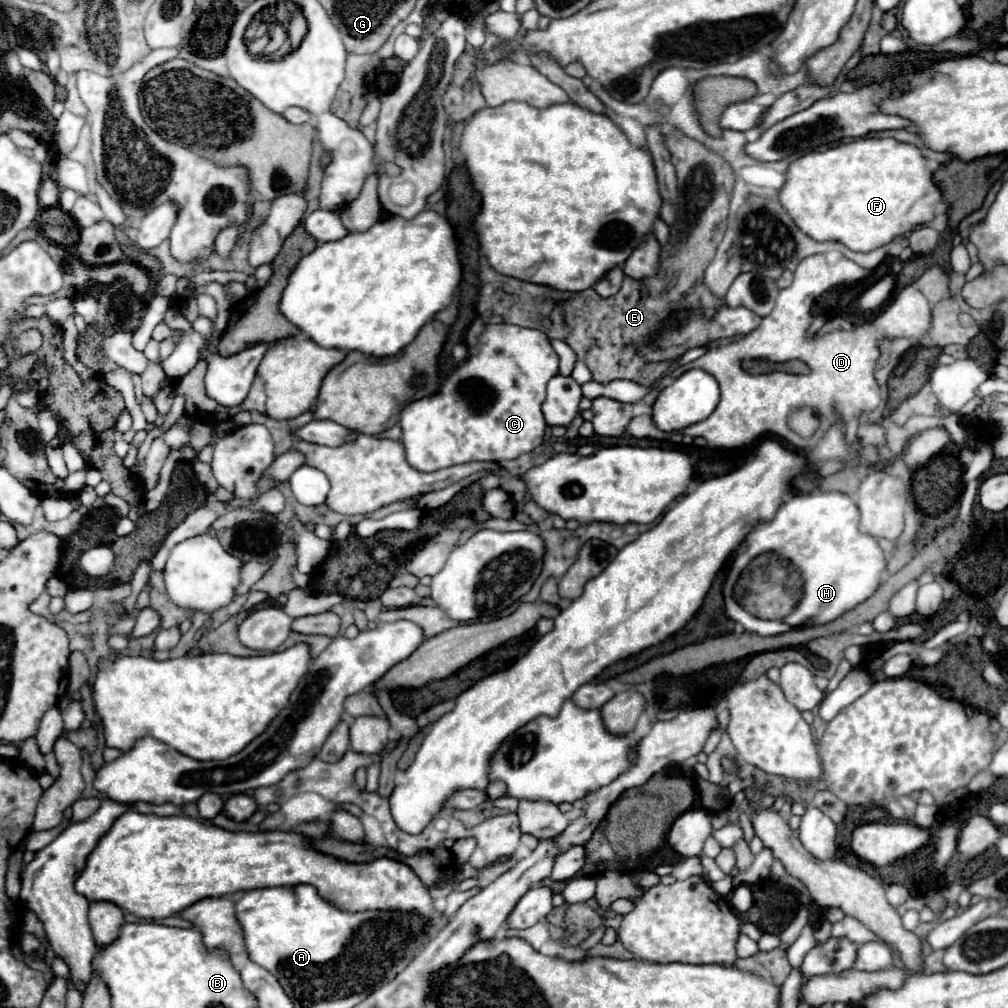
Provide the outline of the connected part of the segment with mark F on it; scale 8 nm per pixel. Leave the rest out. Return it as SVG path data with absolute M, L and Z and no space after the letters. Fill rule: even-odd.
M913 129L883 131L879 135L893 139L859 139L853 143L837 145L827 151L811 151L789 165L787 183L781 189L779 199L805 235L809 235L815 241L839 241L847 245L851 251L867 253L935 219L935 209L939 207L939 203L943 203L943 193L939 185L933 181L933 173L927 169L925 157L935 159L939 163L947 163L951 155L925 147L919 133L915 133Z

